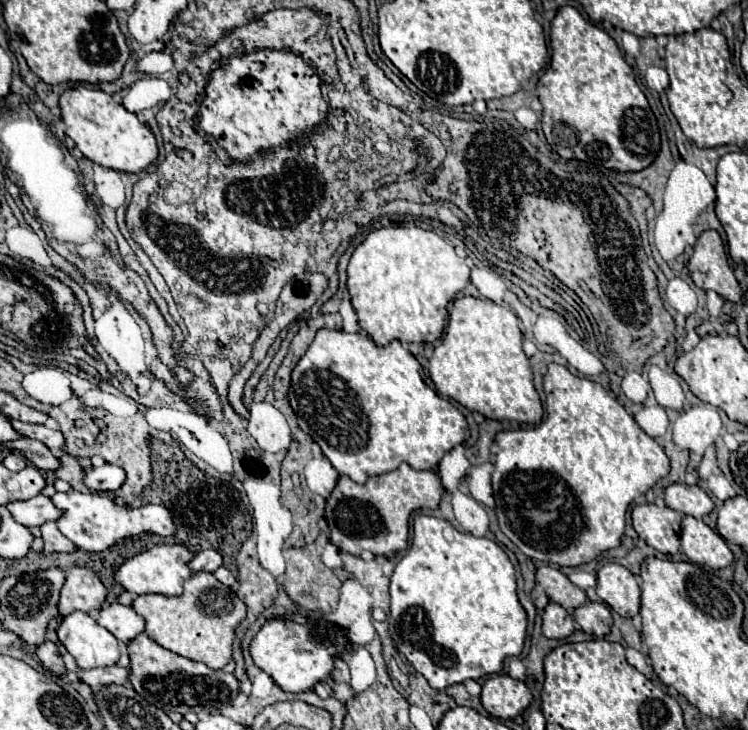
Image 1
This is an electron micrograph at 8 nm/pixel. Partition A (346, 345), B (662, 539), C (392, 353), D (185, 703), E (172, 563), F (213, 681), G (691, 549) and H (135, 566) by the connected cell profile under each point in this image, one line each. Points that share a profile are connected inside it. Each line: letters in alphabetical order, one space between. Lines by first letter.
A C
B
D F
E H
G

